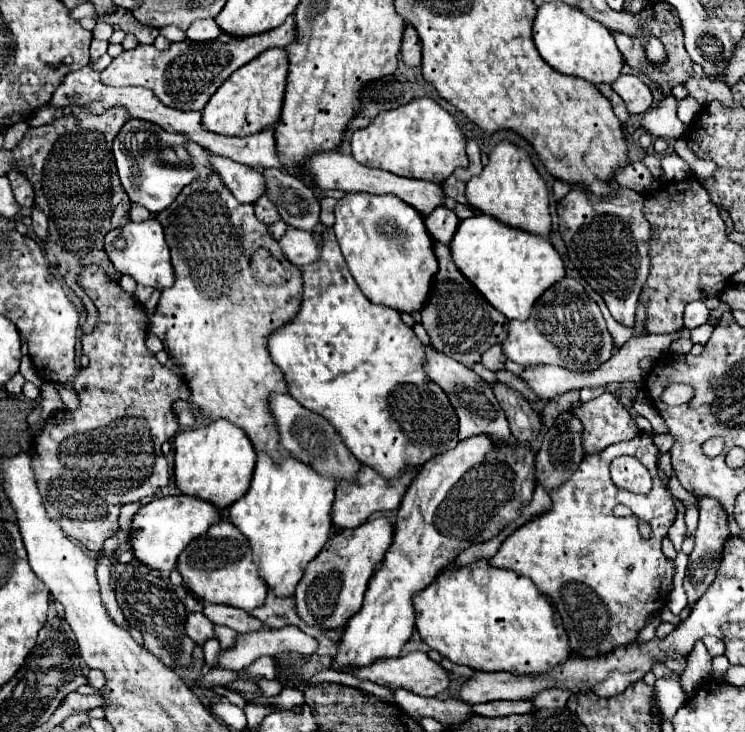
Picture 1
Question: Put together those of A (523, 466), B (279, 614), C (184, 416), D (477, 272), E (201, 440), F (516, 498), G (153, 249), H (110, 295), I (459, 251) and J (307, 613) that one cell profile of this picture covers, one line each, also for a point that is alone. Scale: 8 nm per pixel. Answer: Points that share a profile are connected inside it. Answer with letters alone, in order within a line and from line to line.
A F
B
C
D I
E
G
H
J

